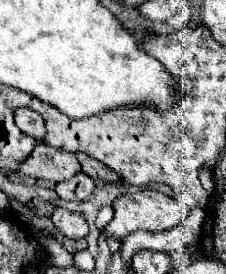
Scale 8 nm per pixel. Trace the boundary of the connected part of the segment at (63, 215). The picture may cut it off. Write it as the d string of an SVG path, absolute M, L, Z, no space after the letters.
M54 207L50 219L58 227L58 231L68 239L84 239L88 235L88 223L84 215L80 213L74 213L62 207Z

